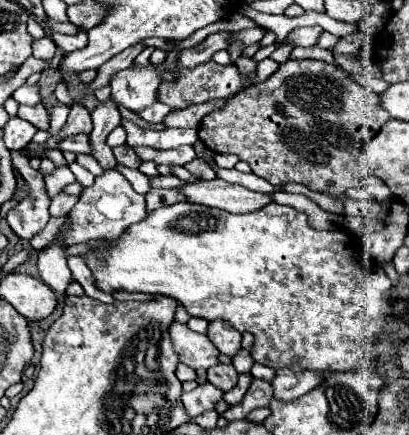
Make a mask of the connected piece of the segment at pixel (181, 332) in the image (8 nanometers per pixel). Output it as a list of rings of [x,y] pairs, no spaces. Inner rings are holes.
[[[173,323],[171,337],[173,337],[173,345],[181,357],[181,363],[191,365],[193,369],[209,369],[219,363],[221,353],[207,335],[195,333],[187,325]]]

